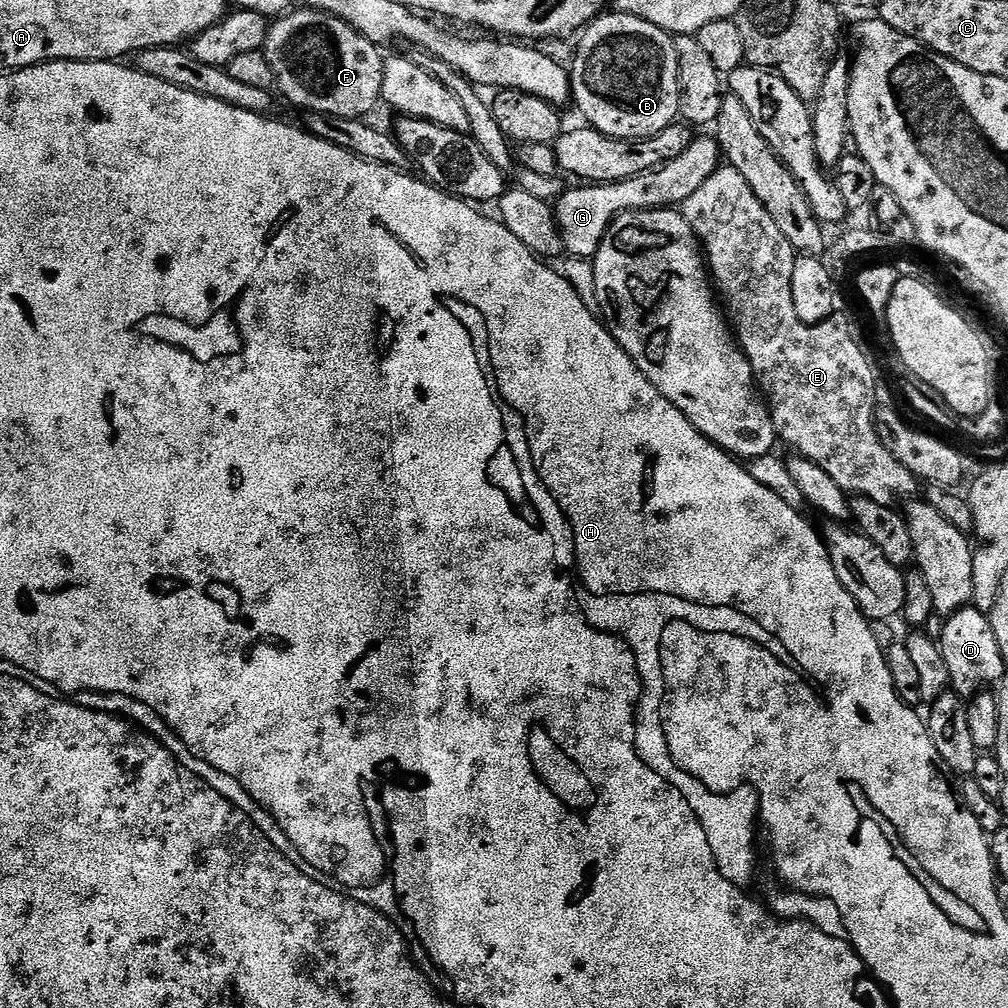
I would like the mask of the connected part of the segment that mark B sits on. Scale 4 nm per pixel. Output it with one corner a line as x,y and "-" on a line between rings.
609,11
601,14
583,29
576,48
576,57
570,63
572,100
591,127
619,140
641,140
657,136
680,115
680,87
678,86
678,54
671,32
628,12

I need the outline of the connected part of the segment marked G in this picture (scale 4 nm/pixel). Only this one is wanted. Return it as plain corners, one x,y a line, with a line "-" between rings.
711,135
695,137
677,158
650,172
605,185
582,184
565,189
555,201
553,212
563,248
569,257
592,259
614,217
630,211
666,210
683,205
707,178
719,168
722,160
720,146

